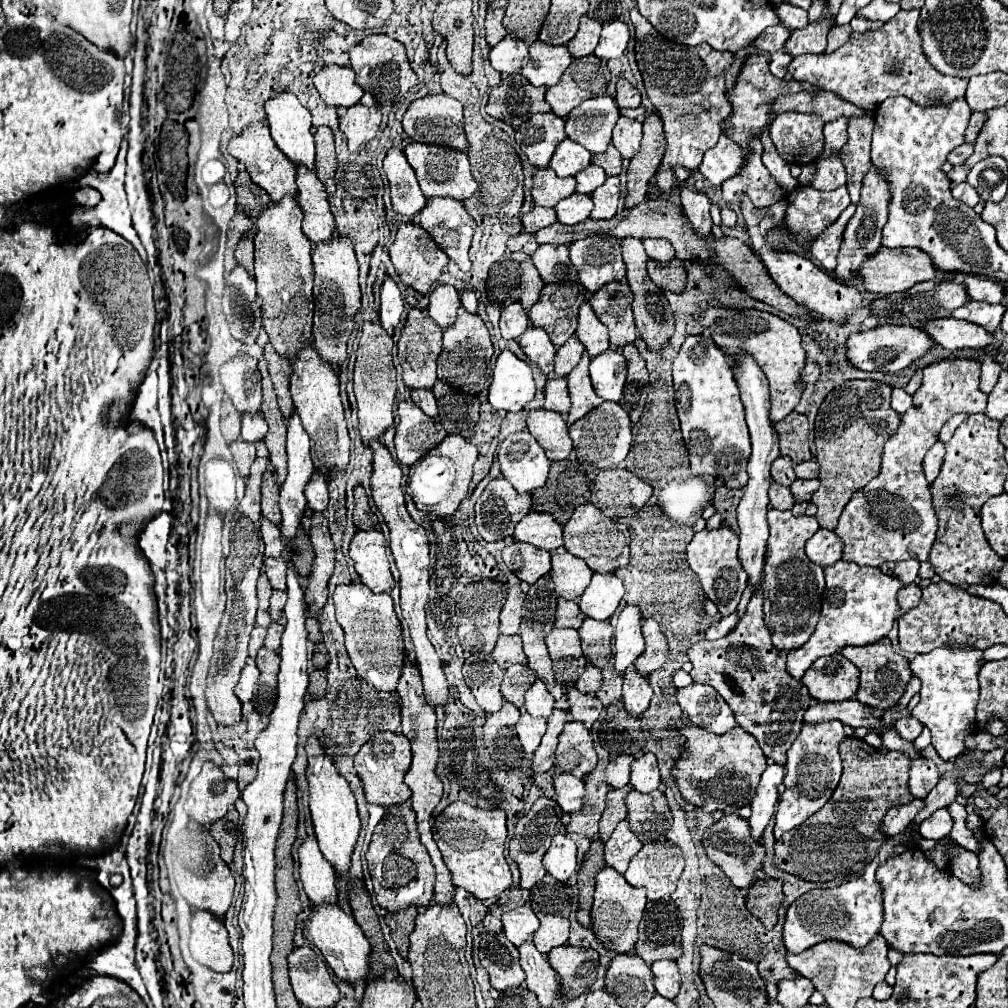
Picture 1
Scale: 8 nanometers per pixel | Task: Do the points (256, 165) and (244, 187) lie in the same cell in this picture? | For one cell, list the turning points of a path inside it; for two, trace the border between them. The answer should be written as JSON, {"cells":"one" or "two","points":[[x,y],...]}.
{"cells":"two","points":[[240,165],[245,166],[253,183],[262,187],[271,196],[272,200]]}

